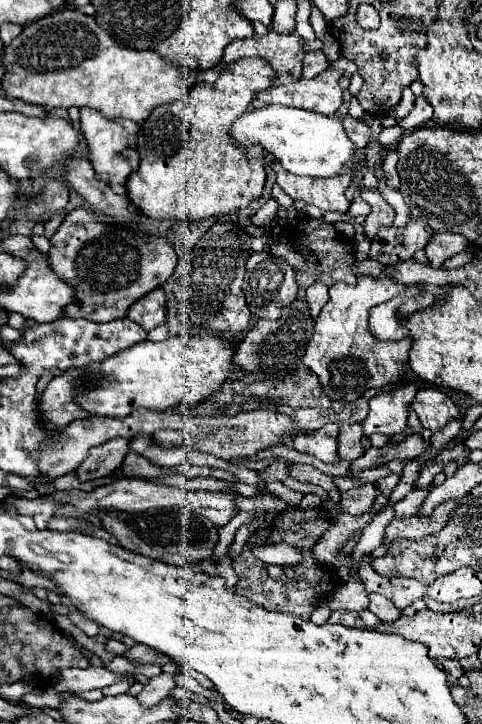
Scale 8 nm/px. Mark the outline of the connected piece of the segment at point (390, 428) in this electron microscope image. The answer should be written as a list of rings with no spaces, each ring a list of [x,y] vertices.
[[[399,386],[391,392],[377,394],[369,400],[369,414],[361,422],[363,434],[369,438],[375,432],[381,432],[389,438],[393,438],[399,432],[405,432],[407,428],[407,406],[415,400],[417,386]]]

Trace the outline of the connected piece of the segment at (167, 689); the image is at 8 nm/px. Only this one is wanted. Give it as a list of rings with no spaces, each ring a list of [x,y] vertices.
[[[161,672],[159,676],[149,678],[149,682],[145,684],[145,688],[141,690],[141,694],[139,694],[137,698],[139,698],[139,702],[141,702],[143,706],[155,706],[155,704],[159,704],[163,698],[167,698],[175,686],[177,686],[175,674]]]

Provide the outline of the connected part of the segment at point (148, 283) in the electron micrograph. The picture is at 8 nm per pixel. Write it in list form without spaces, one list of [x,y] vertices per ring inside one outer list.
[[[75,208],[51,236],[49,264],[59,278],[77,290],[73,304],[65,308],[65,316],[111,322],[125,318],[133,302],[169,280],[177,266],[177,254],[165,236],[141,236],[129,226],[95,220],[87,208]]]

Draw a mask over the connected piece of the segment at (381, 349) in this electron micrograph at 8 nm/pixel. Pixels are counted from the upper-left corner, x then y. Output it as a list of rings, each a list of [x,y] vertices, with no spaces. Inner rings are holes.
[[[385,266],[383,276],[377,278],[361,276],[355,286],[335,282],[335,286],[329,288],[331,298],[315,320],[315,332],[303,354],[303,364],[319,376],[319,382],[331,400],[357,400],[367,388],[381,388],[405,374],[411,338],[375,340],[369,330],[369,308],[387,302],[405,290],[403,284],[391,280],[391,268],[393,266]]]

